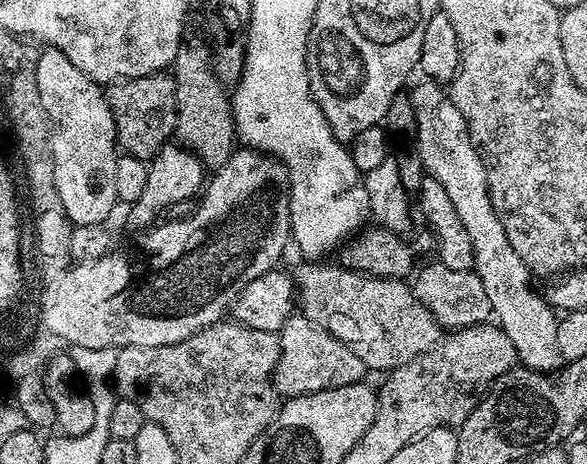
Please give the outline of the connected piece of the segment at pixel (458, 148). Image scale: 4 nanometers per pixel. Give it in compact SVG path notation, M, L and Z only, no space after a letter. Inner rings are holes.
M421 79L421 82L411 90L408 96L415 107L415 123L417 124L415 148L421 159L421 166L425 168L428 176L434 177L446 189L447 195L451 198L451 204L455 207L455 212L459 214L459 220L462 221L463 227L466 227L467 235L471 240L473 272L480 279L488 302L491 303L492 316L507 337L511 339L512 345L516 347L518 360L524 368L548 373L556 370L562 364L558 343L558 316L548 300L533 289L531 285L533 274L519 258L519 255L516 255L510 240L507 239L501 220L491 203L485 164L481 162L479 150L473 146L467 123L463 119L463 115L459 115L459 107L455 107L448 92L438 82L428 79Z

